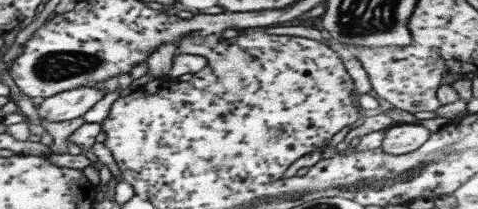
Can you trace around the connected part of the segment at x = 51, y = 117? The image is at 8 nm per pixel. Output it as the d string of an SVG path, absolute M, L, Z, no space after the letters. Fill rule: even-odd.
M97 84L78 87L46 97L37 111L41 118L52 122L69 121L85 115L105 95Z

